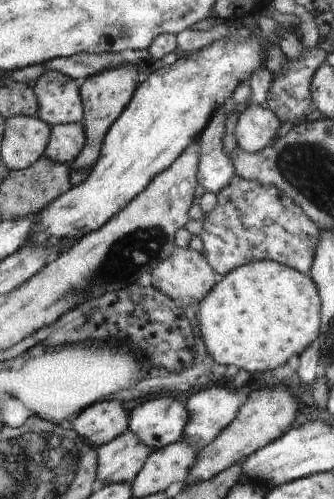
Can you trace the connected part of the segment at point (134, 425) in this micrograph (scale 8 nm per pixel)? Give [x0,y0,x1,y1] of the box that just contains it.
[128,397,189,450]

